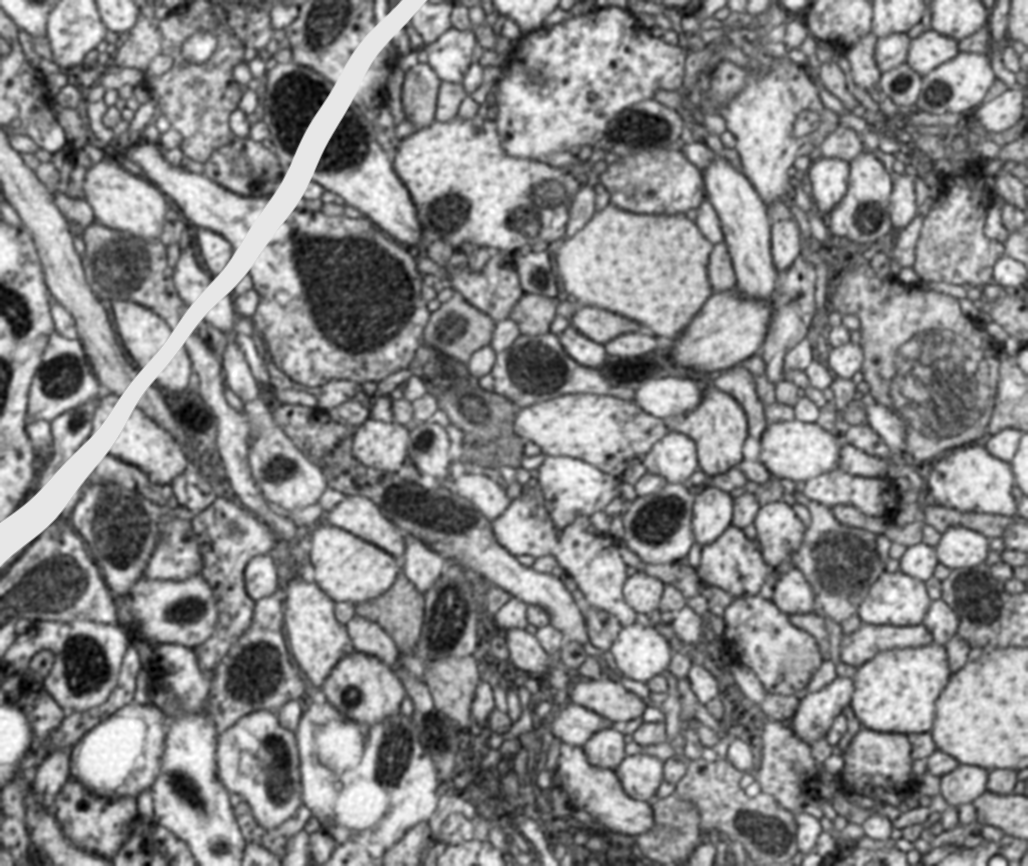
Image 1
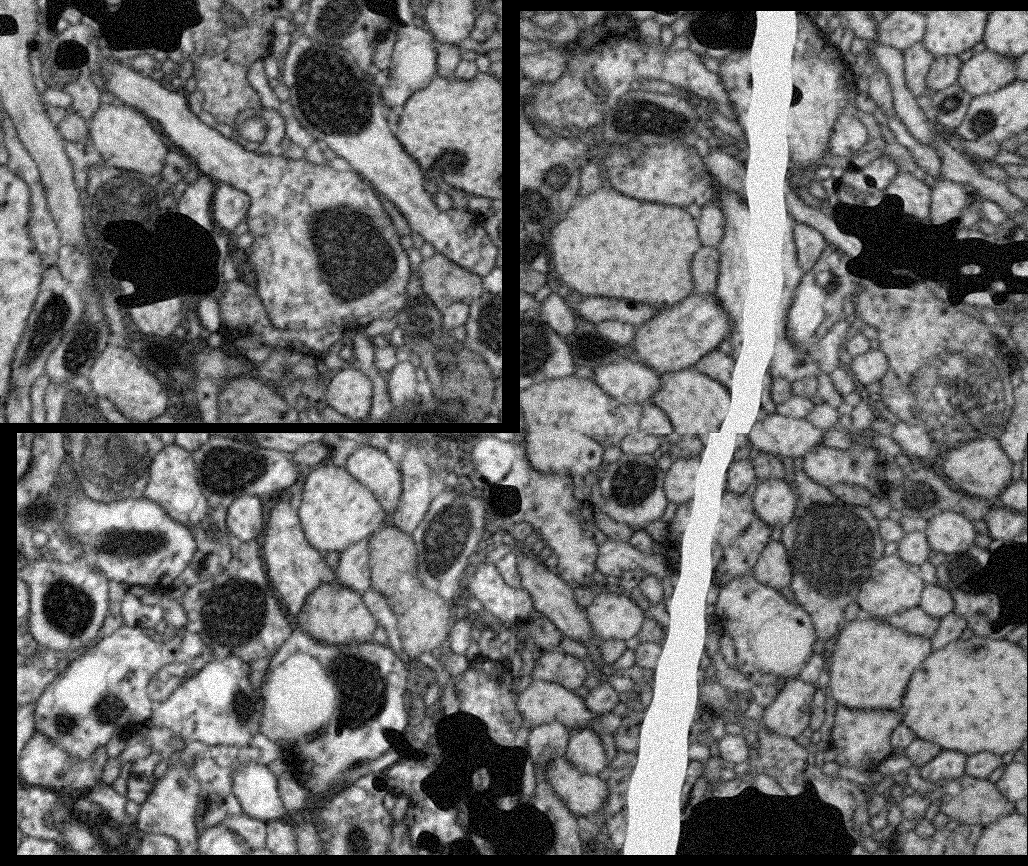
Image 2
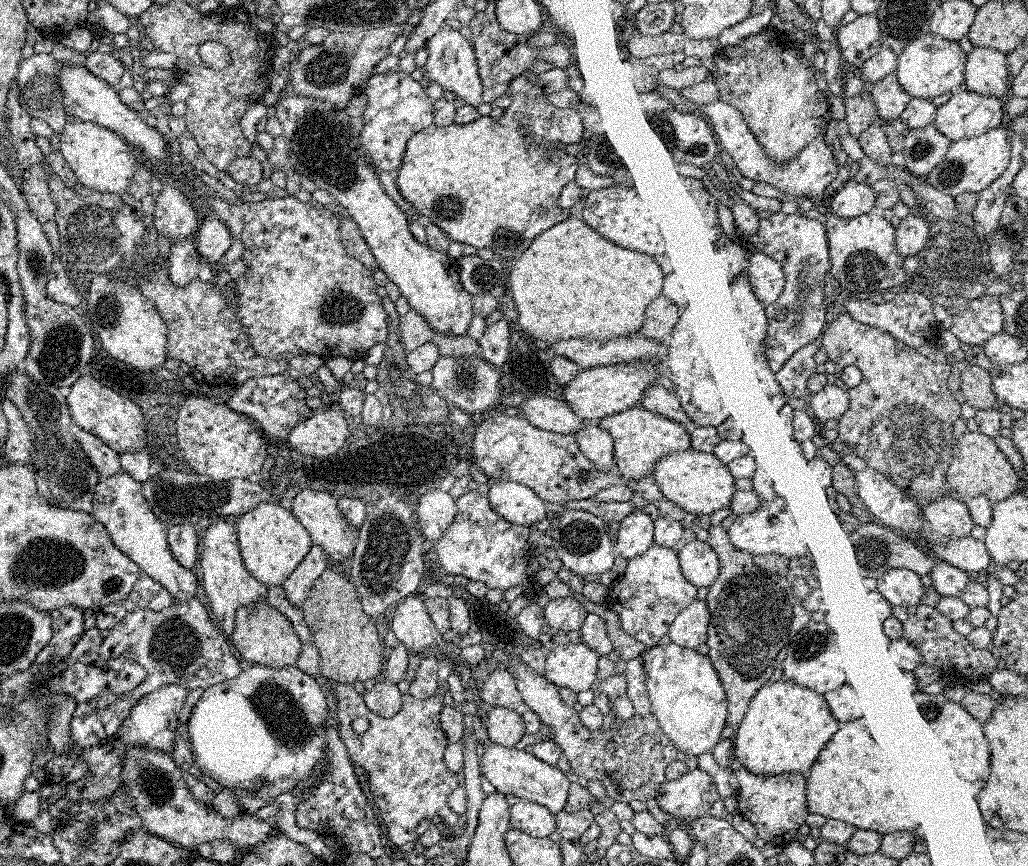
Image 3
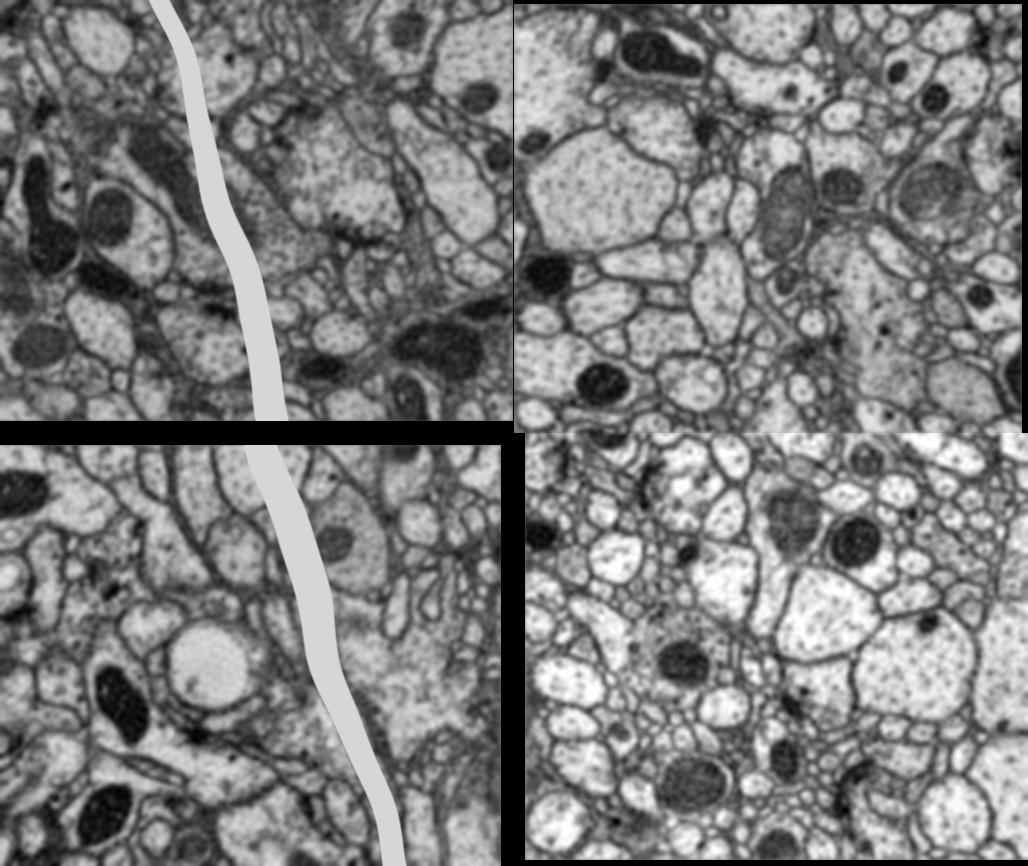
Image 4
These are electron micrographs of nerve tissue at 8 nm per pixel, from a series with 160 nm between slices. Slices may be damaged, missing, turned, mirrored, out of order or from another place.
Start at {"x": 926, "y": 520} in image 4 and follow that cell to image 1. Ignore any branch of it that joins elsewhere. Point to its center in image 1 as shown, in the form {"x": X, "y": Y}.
{"x": 990, "y": 617}

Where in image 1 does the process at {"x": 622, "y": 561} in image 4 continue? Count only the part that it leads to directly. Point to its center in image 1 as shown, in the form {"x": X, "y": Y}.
{"x": 642, "y": 653}

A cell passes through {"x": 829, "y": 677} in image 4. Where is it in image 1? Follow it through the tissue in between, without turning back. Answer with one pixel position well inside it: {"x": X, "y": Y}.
{"x": 884, "y": 761}

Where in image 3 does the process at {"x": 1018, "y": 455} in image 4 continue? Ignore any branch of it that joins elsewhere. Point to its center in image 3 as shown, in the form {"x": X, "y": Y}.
{"x": 1022, "y": 529}

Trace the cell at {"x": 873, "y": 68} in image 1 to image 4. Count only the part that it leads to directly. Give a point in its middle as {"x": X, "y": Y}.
{"x": 875, "y": 16}

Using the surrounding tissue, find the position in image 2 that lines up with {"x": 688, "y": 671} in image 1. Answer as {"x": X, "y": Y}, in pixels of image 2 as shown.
{"x": 651, "y": 645}

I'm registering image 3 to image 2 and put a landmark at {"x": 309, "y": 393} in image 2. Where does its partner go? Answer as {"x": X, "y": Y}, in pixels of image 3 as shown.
{"x": 277, "y": 432}

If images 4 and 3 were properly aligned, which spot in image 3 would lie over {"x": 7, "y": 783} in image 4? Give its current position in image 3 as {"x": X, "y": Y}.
{"x": 31, "y": 852}

